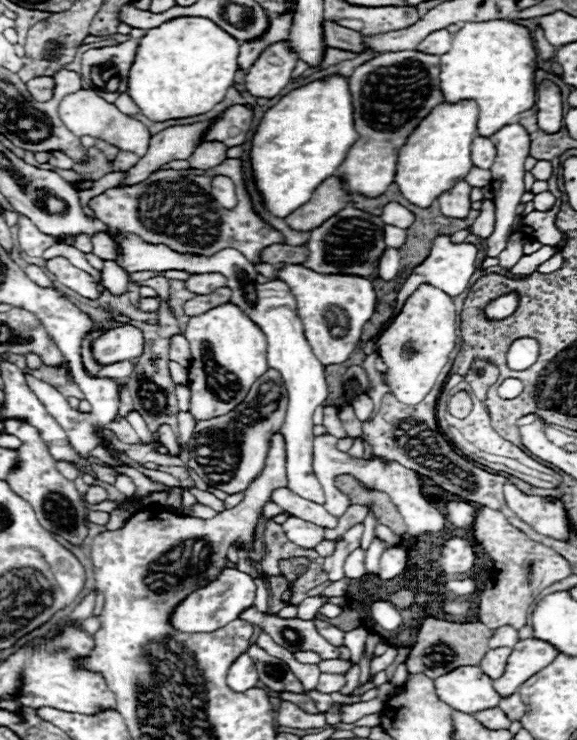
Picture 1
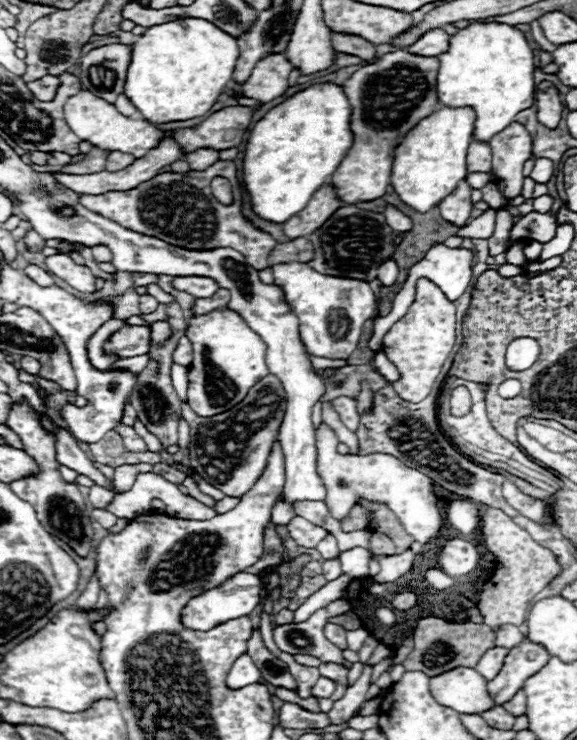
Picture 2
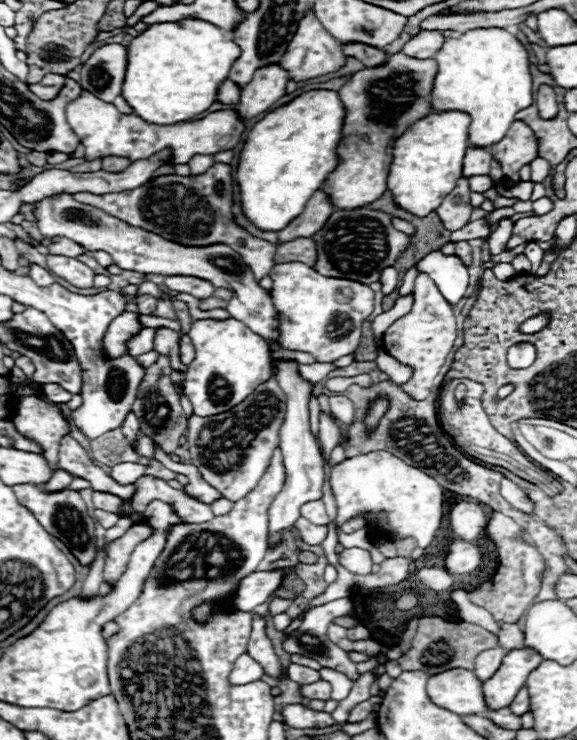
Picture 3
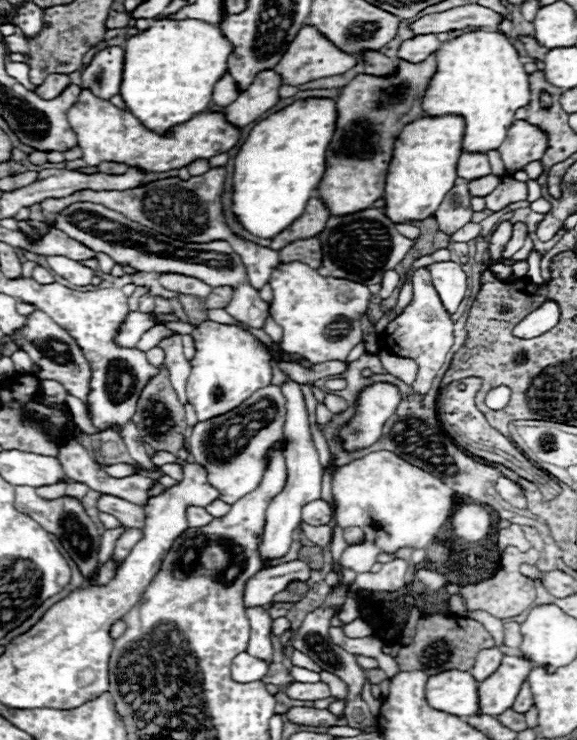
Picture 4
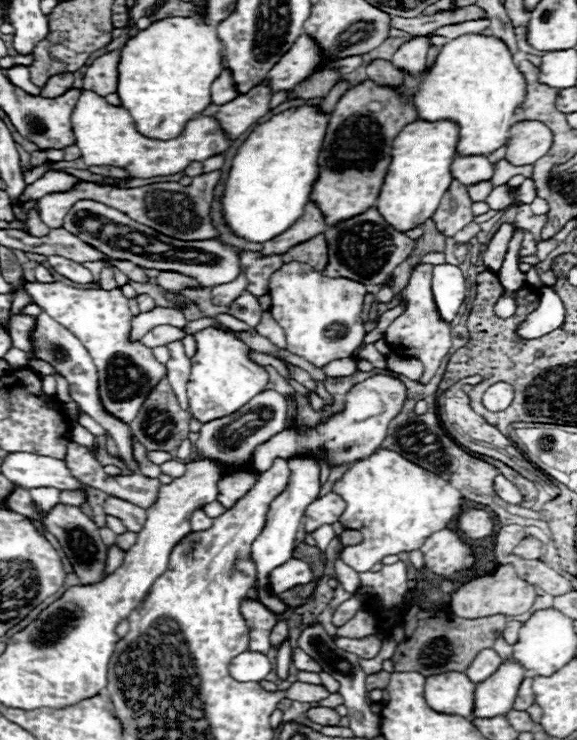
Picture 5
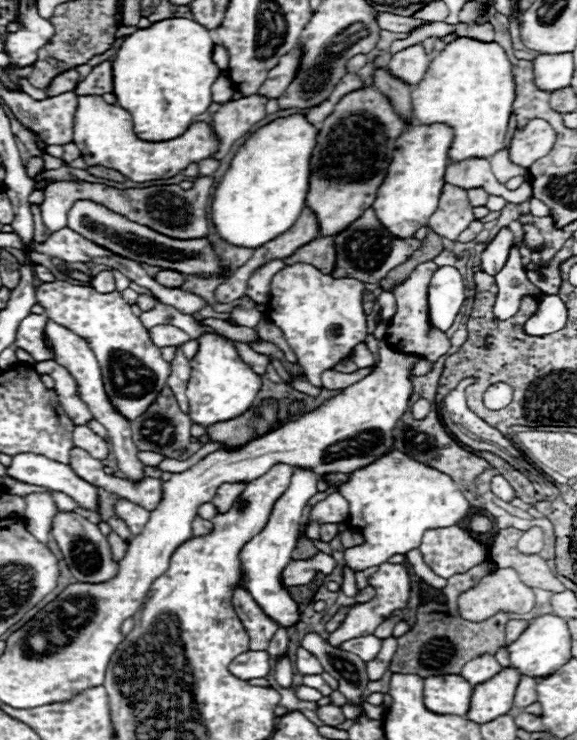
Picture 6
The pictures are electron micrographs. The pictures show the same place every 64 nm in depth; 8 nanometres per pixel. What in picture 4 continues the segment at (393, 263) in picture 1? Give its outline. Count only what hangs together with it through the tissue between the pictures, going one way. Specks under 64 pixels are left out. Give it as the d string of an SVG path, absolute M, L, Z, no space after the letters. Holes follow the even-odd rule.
M394 270L384 272L384 280L382 280L380 284L382 284L380 298L388 298L388 296L398 288L398 284L400 284L400 276L398 276L398 272L394 272Z

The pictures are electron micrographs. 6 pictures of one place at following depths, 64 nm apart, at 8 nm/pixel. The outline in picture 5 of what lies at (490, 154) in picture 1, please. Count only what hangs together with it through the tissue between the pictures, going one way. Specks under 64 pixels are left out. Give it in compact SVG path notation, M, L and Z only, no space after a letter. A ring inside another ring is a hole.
M456 156L452 164L452 176L454 180L460 180L462 184L478 184L482 180L492 178L492 164L486 156Z

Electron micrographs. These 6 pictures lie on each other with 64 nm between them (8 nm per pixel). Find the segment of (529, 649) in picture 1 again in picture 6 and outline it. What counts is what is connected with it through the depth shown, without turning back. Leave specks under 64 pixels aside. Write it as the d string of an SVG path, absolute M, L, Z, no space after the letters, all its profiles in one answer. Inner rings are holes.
M502 668L488 684L474 686L468 718L476 724L490 722L512 710L512 700L520 682L520 672L516 668Z

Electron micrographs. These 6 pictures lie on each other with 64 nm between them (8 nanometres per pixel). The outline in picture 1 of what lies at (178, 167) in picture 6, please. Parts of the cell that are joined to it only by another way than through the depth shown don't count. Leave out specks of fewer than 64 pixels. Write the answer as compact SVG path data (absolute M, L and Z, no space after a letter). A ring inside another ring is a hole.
M80 90L80 92L74 92L74 94L68 94L64 96L64 100L60 102L60 108L58 108L58 114L60 114L60 120L64 122L64 126L74 134L74 136L92 136L92 138L102 138L104 142L108 144L114 144L118 146L120 150L126 150L126 152L134 152L136 156L146 156L148 150L148 142L150 142L150 134L148 134L148 128L122 114L114 104L108 104L106 100L102 100L96 92L92 90ZM236 104L222 112L220 120L208 130L206 140L218 140L230 148L240 146L246 142L250 126L252 126L252 110L248 110L244 104Z

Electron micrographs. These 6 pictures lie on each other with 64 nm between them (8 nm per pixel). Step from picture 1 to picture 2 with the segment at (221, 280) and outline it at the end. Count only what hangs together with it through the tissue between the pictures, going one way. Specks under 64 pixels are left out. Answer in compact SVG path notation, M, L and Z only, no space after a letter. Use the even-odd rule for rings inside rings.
M176 276L174 288L192 294L194 298L212 296L218 290L218 282L208 276Z

